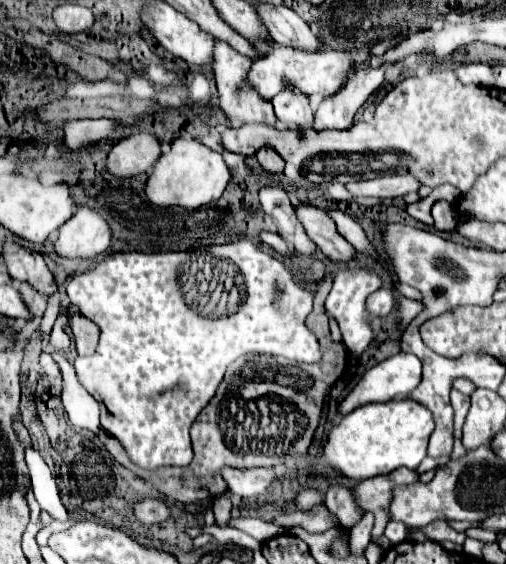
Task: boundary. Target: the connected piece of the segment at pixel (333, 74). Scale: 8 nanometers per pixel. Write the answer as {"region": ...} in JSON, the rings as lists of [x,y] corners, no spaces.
{"region":[[[277,44],[267,58],[253,62],[249,80],[253,82],[253,86],[259,90],[259,94],[265,100],[271,100],[283,88],[283,82],[281,82],[283,76],[289,78],[289,82],[295,86],[297,92],[307,94],[311,109],[315,112],[325,97],[335,94],[341,88],[341,84],[345,80],[345,70],[343,70],[339,54],[331,54],[331,50],[319,50],[317,60],[315,60],[315,52],[287,48],[283,44]]]}

